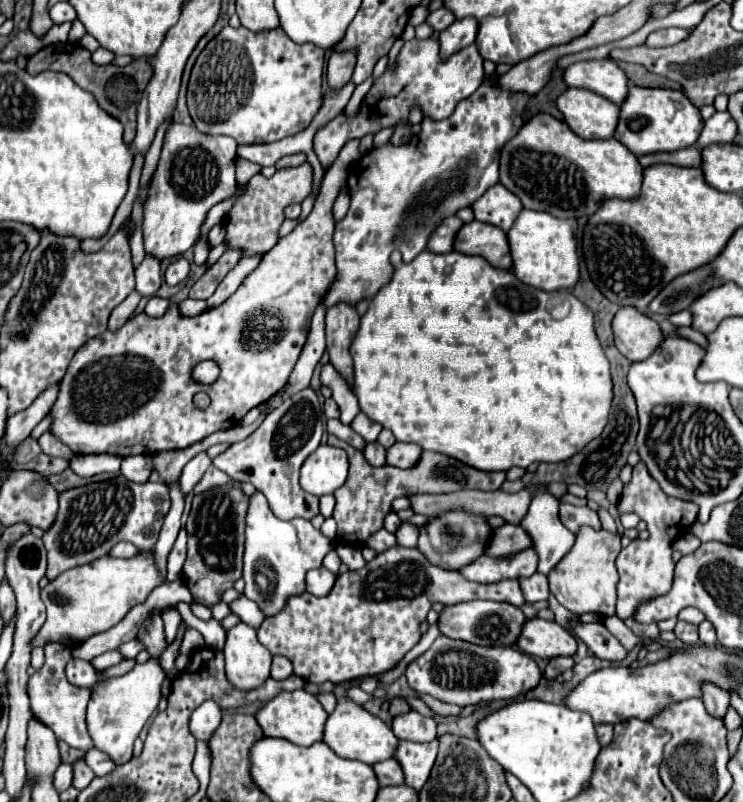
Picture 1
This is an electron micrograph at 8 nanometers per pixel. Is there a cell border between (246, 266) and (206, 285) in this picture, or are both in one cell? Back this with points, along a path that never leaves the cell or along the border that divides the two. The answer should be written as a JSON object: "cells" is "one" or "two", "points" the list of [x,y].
{"cells":"two","points":[[206,300],[214,294],[218,285],[224,280],[224,277],[241,262],[241,258]]}

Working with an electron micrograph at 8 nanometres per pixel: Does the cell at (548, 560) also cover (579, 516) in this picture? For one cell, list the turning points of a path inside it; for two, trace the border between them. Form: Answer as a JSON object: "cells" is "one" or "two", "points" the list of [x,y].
{"cells":"two","points":[[560,501],[560,521],[572,533],[575,534]]}

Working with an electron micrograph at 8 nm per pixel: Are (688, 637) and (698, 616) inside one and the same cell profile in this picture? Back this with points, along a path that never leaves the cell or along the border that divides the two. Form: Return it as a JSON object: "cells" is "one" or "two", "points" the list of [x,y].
{"cells":"two","points":[[679,620],[687,621],[688,623],[699,626]]}

